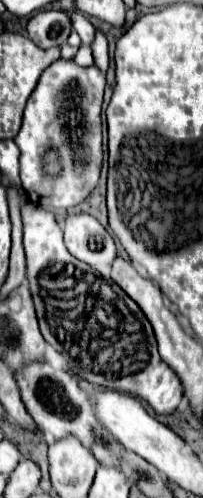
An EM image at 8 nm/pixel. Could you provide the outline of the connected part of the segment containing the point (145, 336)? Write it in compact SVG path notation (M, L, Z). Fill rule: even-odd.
M28 203L22 209L22 221L26 277L30 281L30 291L44 339L68 361L70 369L78 377L140 397L148 401L150 407L160 415L172 413L184 397L184 387L180 377L160 359L152 325L136 301L132 301L112 281L108 305L100 303L100 281L92 275L88 265L76 261L66 251L62 243L62 229L50 211ZM104 355L108 363L102 363Z

